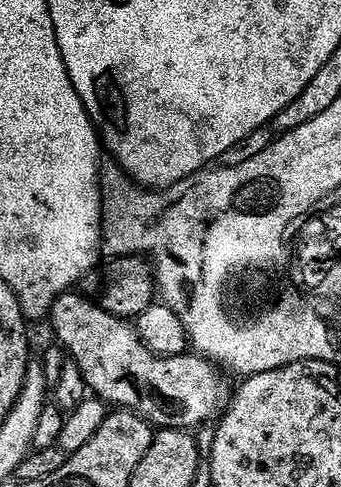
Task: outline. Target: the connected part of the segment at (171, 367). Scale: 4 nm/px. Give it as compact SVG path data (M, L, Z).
M68 291L61 294L53 303L49 322L55 328L54 339L69 354L70 360L77 363L81 375L87 381L87 388L102 402L123 411L138 413L152 426L159 429L186 429L195 431L206 421L214 422L226 410L228 393L216 366L207 358L198 355L181 357L156 357L150 353L140 340L138 333L124 318L114 317L99 308L94 301L78 292Z

